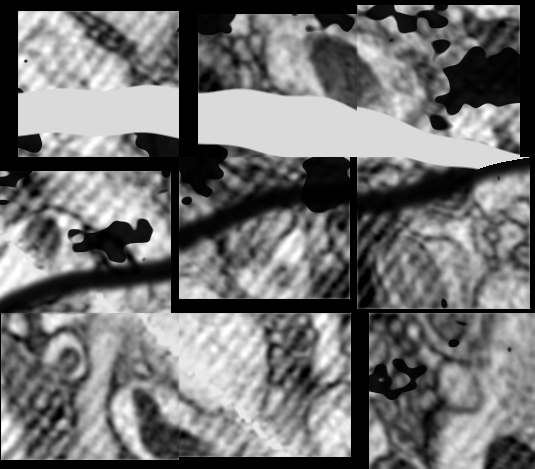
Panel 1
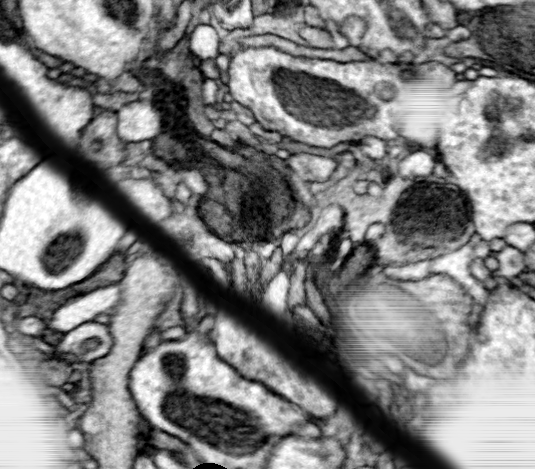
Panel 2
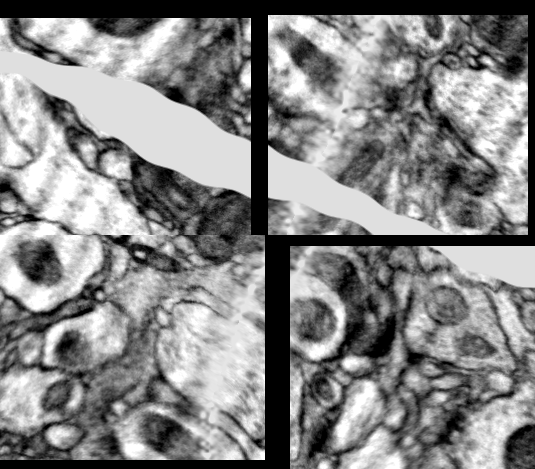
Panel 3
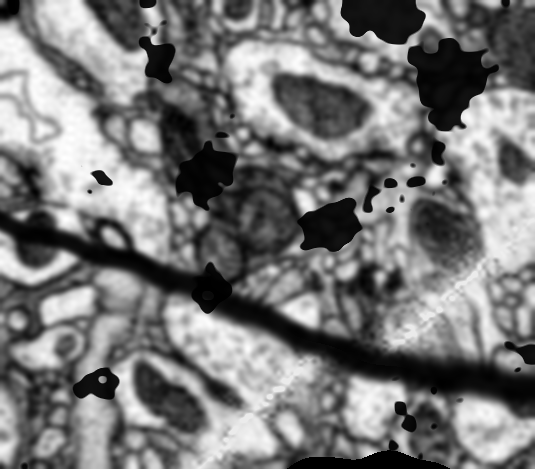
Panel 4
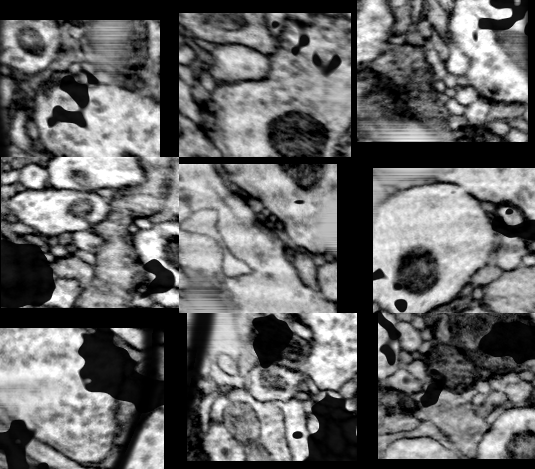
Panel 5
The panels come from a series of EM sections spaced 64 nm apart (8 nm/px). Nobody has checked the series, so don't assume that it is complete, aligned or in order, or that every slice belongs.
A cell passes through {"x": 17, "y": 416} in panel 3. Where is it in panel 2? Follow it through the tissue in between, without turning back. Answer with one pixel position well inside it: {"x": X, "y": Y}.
{"x": 89, "y": 341}

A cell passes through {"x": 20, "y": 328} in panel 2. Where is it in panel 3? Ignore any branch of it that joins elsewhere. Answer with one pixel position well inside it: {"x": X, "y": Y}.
{"x": 30, "y": 345}

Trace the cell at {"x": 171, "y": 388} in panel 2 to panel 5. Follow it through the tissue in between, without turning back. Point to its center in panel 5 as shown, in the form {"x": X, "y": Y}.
{"x": 178, "y": 257}

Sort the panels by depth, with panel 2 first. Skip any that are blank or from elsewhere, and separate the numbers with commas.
2, 1, 4, 5, 3

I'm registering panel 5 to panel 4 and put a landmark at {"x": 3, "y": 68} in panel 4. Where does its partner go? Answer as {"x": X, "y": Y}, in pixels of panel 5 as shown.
{"x": 195, "y": 205}

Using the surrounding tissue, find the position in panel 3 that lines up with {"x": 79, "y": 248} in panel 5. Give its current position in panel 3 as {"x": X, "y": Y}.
{"x": 52, "y": 446}

